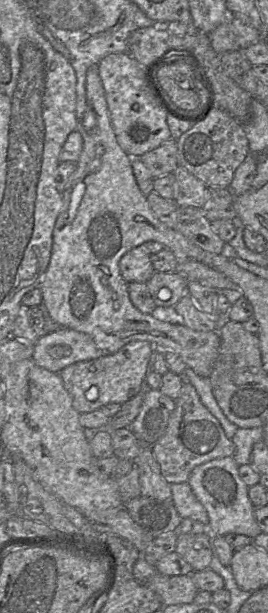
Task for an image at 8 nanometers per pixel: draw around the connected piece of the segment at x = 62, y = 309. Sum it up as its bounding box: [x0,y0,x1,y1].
[39,65,220,377]

